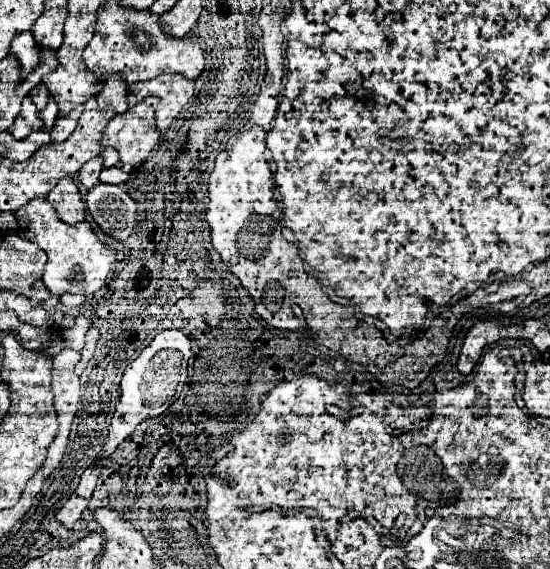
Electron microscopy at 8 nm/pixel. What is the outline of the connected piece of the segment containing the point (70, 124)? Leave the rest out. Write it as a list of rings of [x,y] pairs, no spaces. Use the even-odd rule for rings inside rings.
[[[77,105],[71,113],[67,113],[67,115],[63,115],[63,117],[57,117],[57,121],[55,121],[53,129],[51,129],[51,139],[53,139],[53,141],[63,141],[63,139],[67,139],[67,137],[71,135],[71,131],[75,129],[75,123],[77,123],[81,111],[83,111],[83,105]]]

